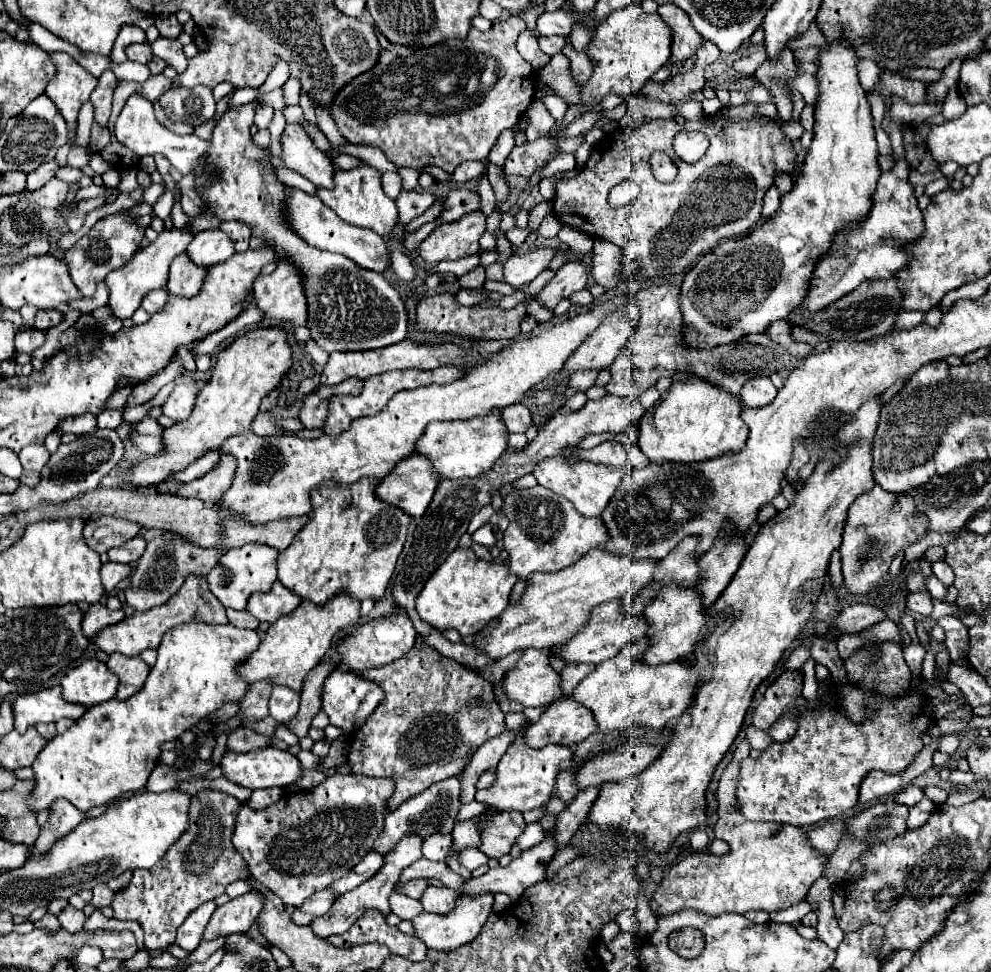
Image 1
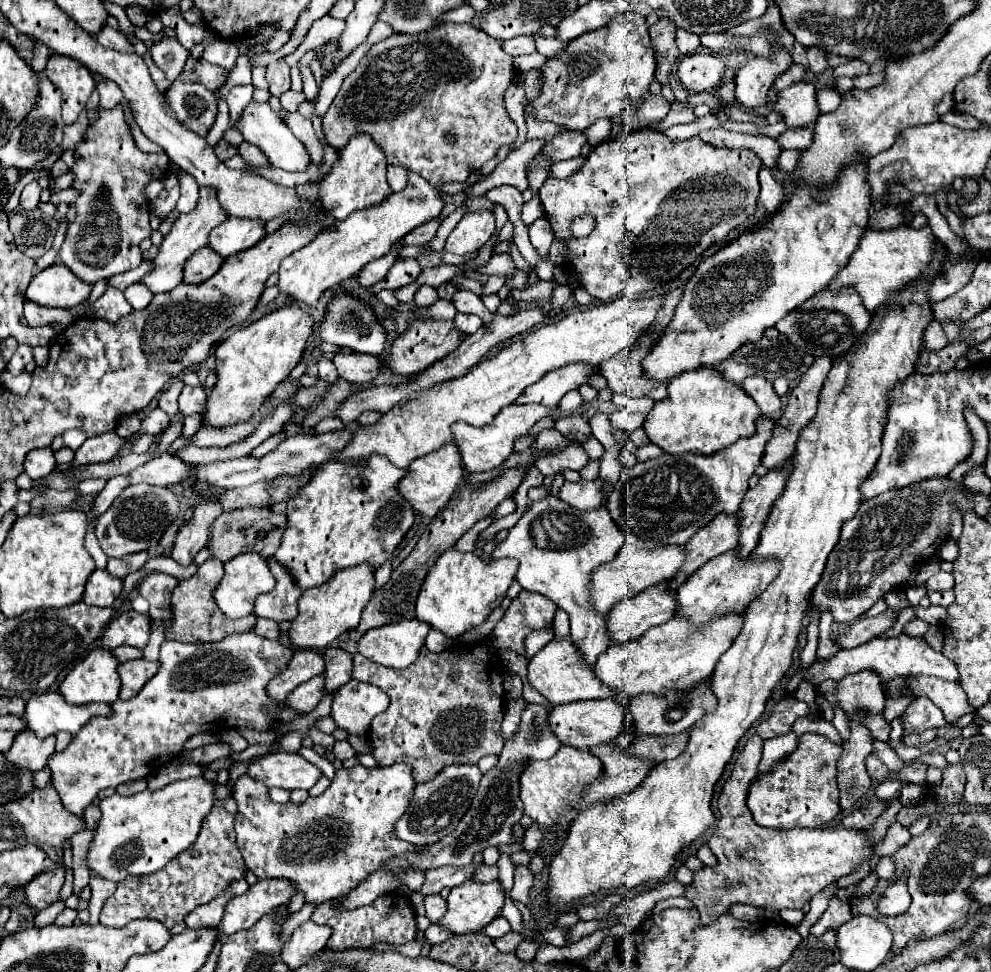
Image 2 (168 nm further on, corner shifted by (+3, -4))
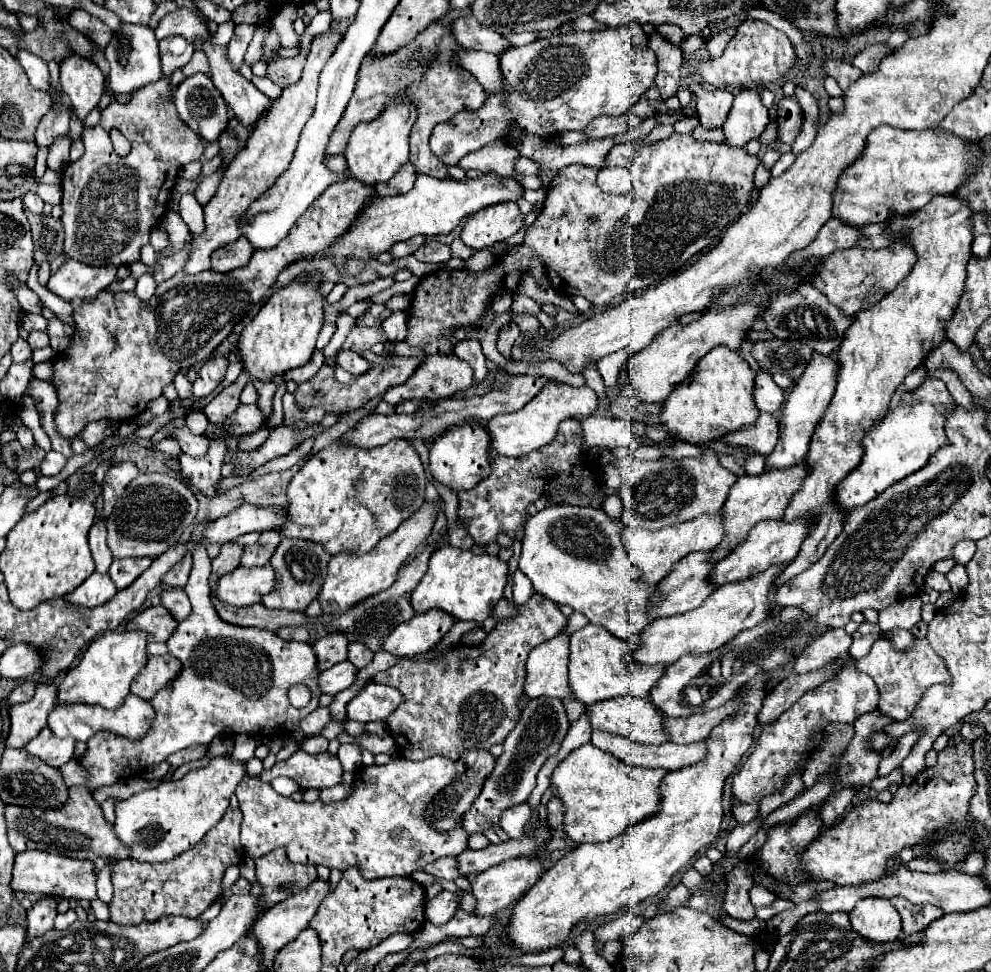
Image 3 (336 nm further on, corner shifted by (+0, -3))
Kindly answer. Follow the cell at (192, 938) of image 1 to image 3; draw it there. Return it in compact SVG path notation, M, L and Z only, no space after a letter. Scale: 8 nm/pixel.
M231 866L227 872L225 872L225 878L223 878L223 894L221 894L221 898L217 900L219 904L223 904L229 896L231 896L231 884L239 878L241 874L239 874L239 866Z

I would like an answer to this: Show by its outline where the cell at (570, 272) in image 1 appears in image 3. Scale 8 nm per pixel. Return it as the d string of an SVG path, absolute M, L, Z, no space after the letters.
M435 354L421 362L415 374L385 392L383 400L389 404L401 404L409 398L447 398L457 390L467 390L473 382L473 368L455 356Z

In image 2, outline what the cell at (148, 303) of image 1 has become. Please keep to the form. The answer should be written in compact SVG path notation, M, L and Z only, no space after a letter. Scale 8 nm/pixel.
M140 283L130 285L130 287L124 291L124 295L126 295L128 303L132 303L132 307L134 307L136 311L142 311L142 309L152 301L152 293L150 293L144 285L140 285Z

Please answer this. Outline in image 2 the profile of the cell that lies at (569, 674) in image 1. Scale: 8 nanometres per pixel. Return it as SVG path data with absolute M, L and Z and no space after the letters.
M556 495L534 501L520 521L508 531L508 537L494 549L494 557L512 557L518 561L516 581L526 591L540 593L552 599L560 609L570 615L572 643L584 663L590 667L598 655L610 645L606 637L606 617L590 611L588 583L594 567L610 561L622 547L624 535L610 519L606 507L594 511L578 511Z

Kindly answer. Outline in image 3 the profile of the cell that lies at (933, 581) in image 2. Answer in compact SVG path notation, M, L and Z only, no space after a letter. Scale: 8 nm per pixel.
M931 572L927 578L925 578L925 586L937 590L937 592L947 592L949 590L949 582L945 578L945 574L939 574L939 572Z

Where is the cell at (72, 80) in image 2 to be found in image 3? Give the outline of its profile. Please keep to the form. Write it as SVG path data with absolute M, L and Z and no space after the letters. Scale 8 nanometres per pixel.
M73 54L61 62L61 86L69 96L73 110L79 120L83 120L101 100L105 76L97 64Z

